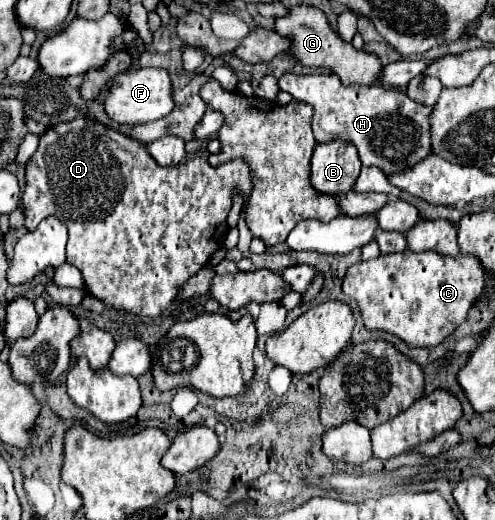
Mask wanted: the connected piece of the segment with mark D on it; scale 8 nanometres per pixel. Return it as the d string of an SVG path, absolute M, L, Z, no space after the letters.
M77 117L73 121L67 121L67 123L59 123L51 129L47 129L43 135L39 135L39 147L35 151L35 155L27 161L25 165L25 177L27 177L27 185L25 185L25 191L23 191L23 197L21 197L21 205L23 205L23 213L25 213L25 227L29 231L33 231L39 221L43 221L45 217L49 215L57 215L69 229L69 241L67 241L67 261L71 261L83 275L85 279L85 289L89 291L89 295L117 307L117 309L125 309L125 311L131 311L131 313L139 313L139 315L149 315L149 317L157 317L161 315L169 303L173 303L177 291L183 287L183 283L195 275L203 265L209 263L211 255L223 245L223 237L227 235L227 213L231 211L231 205L233 205L233 193L237 191L241 197L249 197L251 191L253 191L253 171L251 171L251 165L249 161L245 159L233 159L233 161L227 161L219 167L211 167L207 159L203 157L195 157L195 159L189 159L189 161L183 161L175 167L161 167L155 159L151 159L151 155L147 153L145 145L115 131L115 129L109 129L93 119L85 119L85 117Z

